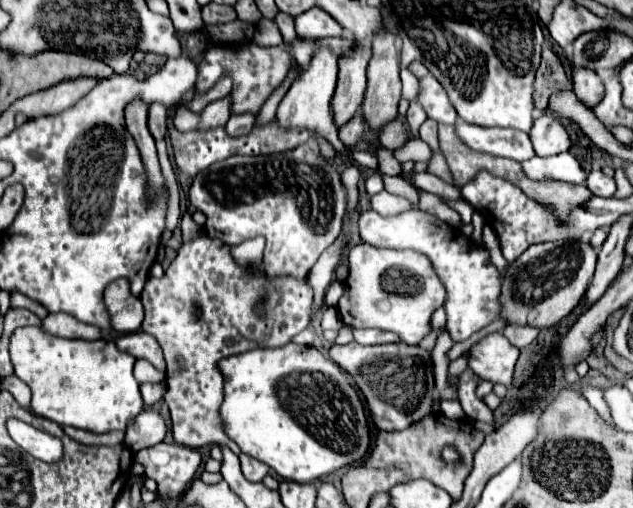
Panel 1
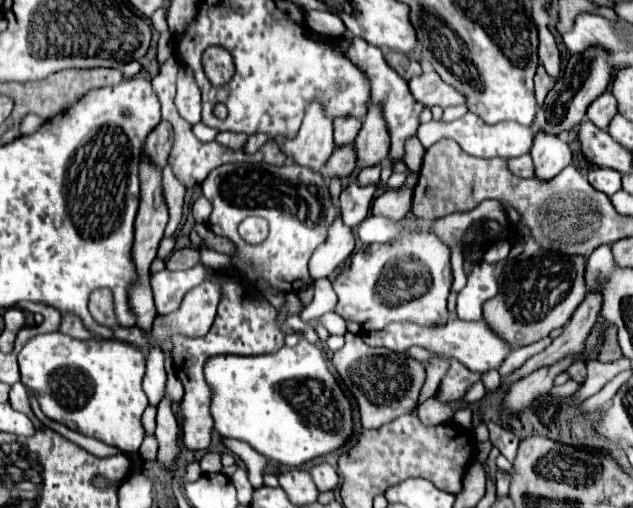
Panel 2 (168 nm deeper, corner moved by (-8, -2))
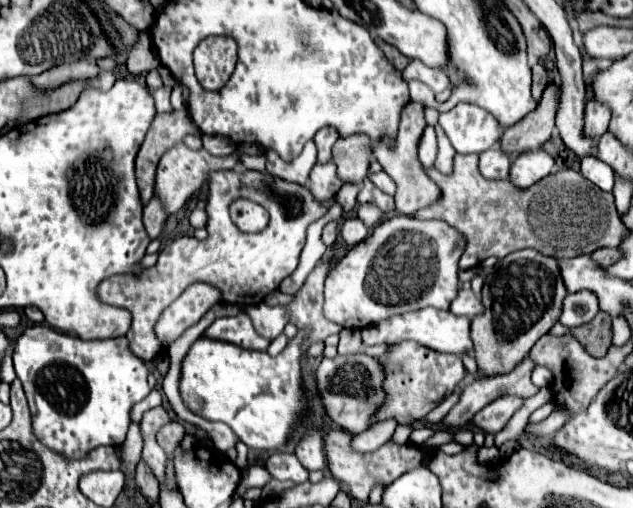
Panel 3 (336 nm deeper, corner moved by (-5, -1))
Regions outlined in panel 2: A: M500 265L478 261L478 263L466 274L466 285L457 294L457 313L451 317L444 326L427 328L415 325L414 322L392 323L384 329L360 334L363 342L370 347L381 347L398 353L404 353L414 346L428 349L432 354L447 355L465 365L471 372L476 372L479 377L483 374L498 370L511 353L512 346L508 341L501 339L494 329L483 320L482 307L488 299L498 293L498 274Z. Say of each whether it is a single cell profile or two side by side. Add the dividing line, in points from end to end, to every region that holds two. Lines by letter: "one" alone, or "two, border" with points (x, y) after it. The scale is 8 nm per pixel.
A: two, border (455, 317), (470, 321), (482, 320)

